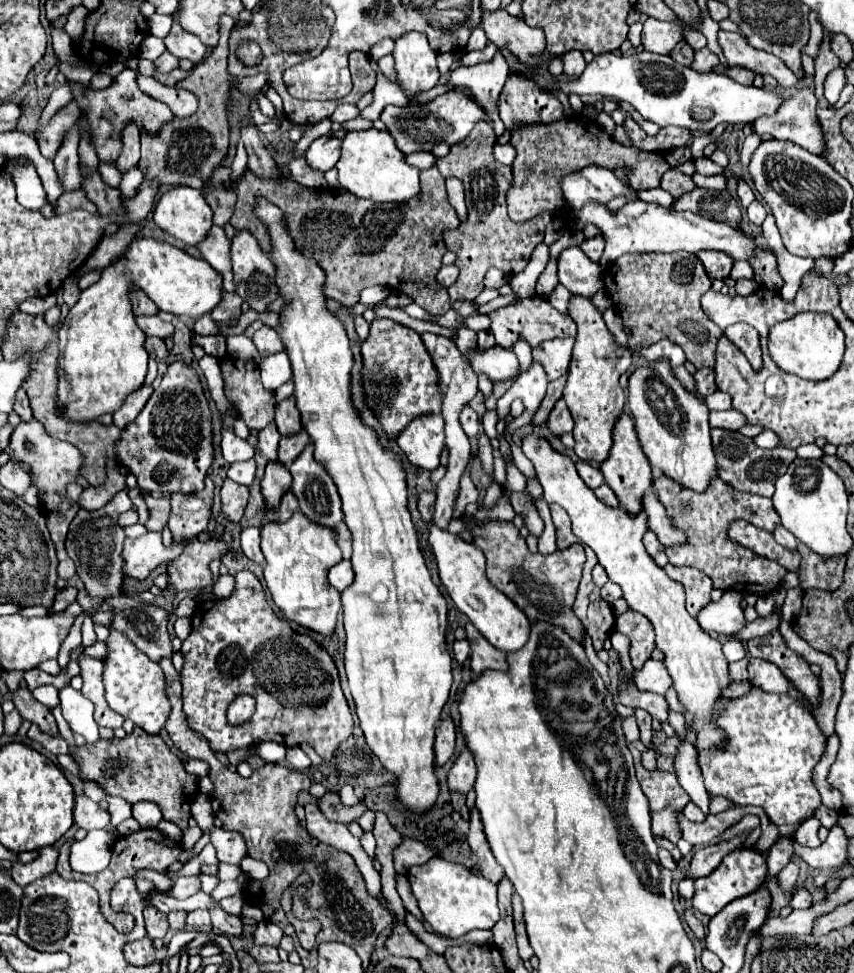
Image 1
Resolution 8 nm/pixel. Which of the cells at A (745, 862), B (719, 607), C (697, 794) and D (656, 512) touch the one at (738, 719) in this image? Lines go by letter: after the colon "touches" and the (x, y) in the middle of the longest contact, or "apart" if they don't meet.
A: apart
B: apart
C: touches (702, 774)
D: apart

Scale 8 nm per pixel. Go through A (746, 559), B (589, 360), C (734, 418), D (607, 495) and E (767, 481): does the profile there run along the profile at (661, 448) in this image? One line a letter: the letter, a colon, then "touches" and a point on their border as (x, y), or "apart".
A: touches (684, 485)
B: touches (625, 399)
C: touches (708, 419)
D: apart
E: touches (714, 452)

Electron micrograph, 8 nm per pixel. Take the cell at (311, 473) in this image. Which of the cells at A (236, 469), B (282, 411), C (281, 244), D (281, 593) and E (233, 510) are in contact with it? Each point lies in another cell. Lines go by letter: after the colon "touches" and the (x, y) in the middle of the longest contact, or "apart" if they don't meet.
A: apart
B: apart
C: touches (330, 476)
D: touches (313, 520)
E: apart

